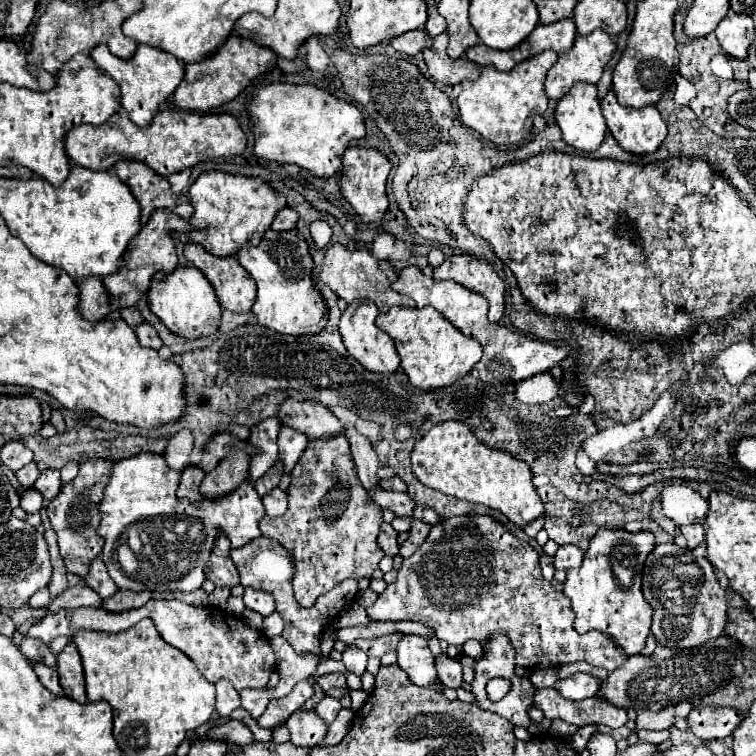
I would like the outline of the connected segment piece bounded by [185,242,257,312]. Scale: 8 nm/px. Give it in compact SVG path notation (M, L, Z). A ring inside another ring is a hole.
M187 242L185 244L185 258L199 268L205 278L215 288L217 300L221 308L231 312L249 312L255 304L257 286L253 278L243 270L235 256L219 258L211 252L205 252L203 246Z

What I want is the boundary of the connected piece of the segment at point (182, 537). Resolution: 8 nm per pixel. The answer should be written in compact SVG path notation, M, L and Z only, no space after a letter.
M267 418L251 426L251 436L247 438L247 442L255 446L249 466L251 478L247 478L243 486L237 486L233 494L227 494L227 498L207 502L207 498L201 496L199 506L187 502L187 498L177 498L177 470L171 470L157 454L139 452L115 464L99 508L99 534L105 538L101 560L113 582L133 592L195 592L205 580L203 568L219 534L225 534L233 548L241 548L259 538L259 522L265 516L265 508L261 496L255 492L255 480L259 480L277 460L279 430L281 422L277 418Z

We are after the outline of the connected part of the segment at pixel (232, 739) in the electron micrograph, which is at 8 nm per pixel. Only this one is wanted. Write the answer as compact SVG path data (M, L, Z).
M229 720L227 724L209 728L207 738L219 738L219 740L223 740L227 744L241 744L241 746L251 744L255 740L251 730L247 728L247 724L239 722L239 720Z

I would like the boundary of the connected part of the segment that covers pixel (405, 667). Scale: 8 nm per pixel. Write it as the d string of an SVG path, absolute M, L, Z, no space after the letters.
M403 634L395 652L397 652L399 668L409 676L413 684L433 688L431 684L439 678L433 666L435 656L431 654L425 638L417 634Z

